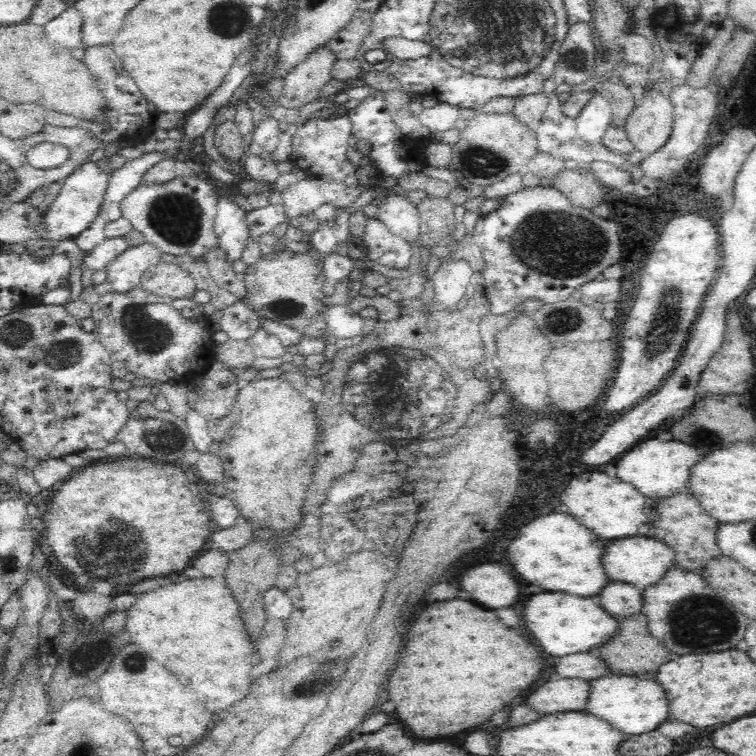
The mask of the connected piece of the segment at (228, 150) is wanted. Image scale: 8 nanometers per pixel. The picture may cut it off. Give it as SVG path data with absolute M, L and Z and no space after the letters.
M227 120L215 129L214 146L222 158L239 161L244 156L244 150L248 146L248 136L244 135L237 124Z

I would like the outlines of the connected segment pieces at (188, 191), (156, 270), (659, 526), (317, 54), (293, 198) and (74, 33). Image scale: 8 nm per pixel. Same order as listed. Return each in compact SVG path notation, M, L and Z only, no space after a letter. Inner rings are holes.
M197 166L195 169L193 174L178 176L164 184L140 183L122 200L121 209L122 217L143 234L146 242L167 254L188 254L197 260L204 258L209 248L218 246L218 237L214 232L218 196L205 170Z
M163 261L144 271L139 286L163 299L192 299L197 290L194 280L186 268Z
M690 492L658 499L658 512L660 516L656 522L656 538L674 550L674 564L689 571L702 570L706 560L722 557L722 551L719 551L716 542L719 522L712 518L708 511L704 512L698 499Z
M328 46L318 48L306 60L286 74L284 88L278 103L284 108L296 108L320 99L320 89L332 80L332 67L336 56Z
M311 178L302 179L300 182L290 185L282 192L282 197L284 205L288 208L286 226L294 223L297 216L306 216L309 212L325 204L320 183Z
M68 7L43 26L50 45L68 50L85 47L82 41L82 13L75 7Z

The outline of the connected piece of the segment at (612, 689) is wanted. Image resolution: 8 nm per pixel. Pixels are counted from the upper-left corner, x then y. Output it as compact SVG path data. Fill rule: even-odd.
M608 674L594 679L594 682L590 681L586 712L608 720L608 723L624 734L644 734L656 730L664 720L668 720L668 700L662 686L654 680Z

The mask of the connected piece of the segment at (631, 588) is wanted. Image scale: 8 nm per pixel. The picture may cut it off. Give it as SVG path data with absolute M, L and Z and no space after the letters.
M610 582L600 591L600 606L616 618L626 618L642 610L642 590L634 584Z

